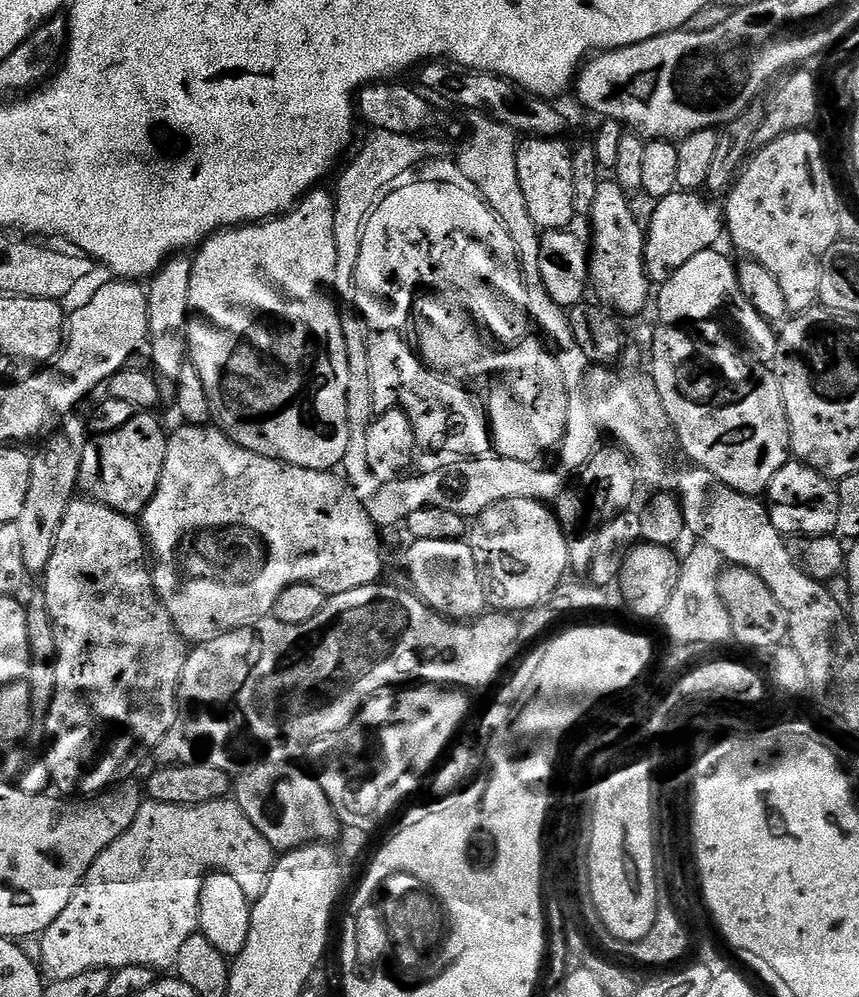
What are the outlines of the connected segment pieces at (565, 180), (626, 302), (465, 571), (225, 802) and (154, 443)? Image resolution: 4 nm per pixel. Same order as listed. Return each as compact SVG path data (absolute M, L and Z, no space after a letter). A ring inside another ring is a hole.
M533 136L517 143L516 161L518 162L518 182L530 210L530 218L540 229L549 232L568 230L577 219L574 206L574 162L573 149L564 145L560 138Z
M601 179L598 194L594 194L594 206L590 217L592 240L590 239L588 274L594 292L601 296L599 299L613 313L636 316L647 304L649 307L650 281L644 269L645 229L641 221L640 224L636 221L636 216L632 213L632 204L628 200L631 200L629 193L624 192L615 179Z
M467 539L450 542L422 542L412 540L404 556L404 568L408 571L407 583L423 604L449 620L470 621L489 611L484 580L478 574L478 562L474 562L474 550Z
M225 798L198 806L170 806L153 800L141 803L130 830L118 837L97 858L94 866L90 866L66 910L62 910L52 927L39 937L39 967L49 981L74 978L92 970L115 970L126 966L171 969L182 944L197 935L200 926L198 906L204 879L210 873L225 872L242 886L249 901L255 902L262 890L266 890L273 863L274 849L262 834L258 834L250 818L242 814L235 799Z
M137 414L126 426L104 436L93 435L82 454L79 491L97 504L104 504L125 516L135 517L156 493L162 478L162 466L166 462L169 433L152 417L152 414Z

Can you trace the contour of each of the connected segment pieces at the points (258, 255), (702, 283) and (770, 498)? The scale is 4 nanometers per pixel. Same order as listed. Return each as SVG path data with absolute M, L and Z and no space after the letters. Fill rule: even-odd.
M320 191L309 192L295 208L291 208L282 216L273 216L272 219L261 220L258 224L245 224L221 230L200 245L192 261L190 274L190 309L195 315L188 321L188 354L191 364L196 367L202 378L202 386L206 386L206 398L210 398L215 423L235 444L240 444L246 450L257 452L266 458L280 460L284 464L296 464L299 468L326 472L339 469L344 464L352 429L348 419L350 366L346 338L342 334L341 309L336 308L335 302L332 301L338 266L338 250L334 238L336 202L331 191Z
M720 250L694 254L690 262L684 263L665 284L659 285L654 296L654 308L668 326L684 326L687 320L712 320L719 312L728 312L728 316L744 331L750 347L756 351L757 361L772 362L776 359L777 329L754 306L750 306L747 298L740 295L740 283L736 273L737 265L731 264Z
M789 459L787 464L774 474L766 493L770 522L778 526L785 538L797 536L831 536L838 526L837 485L818 470Z

